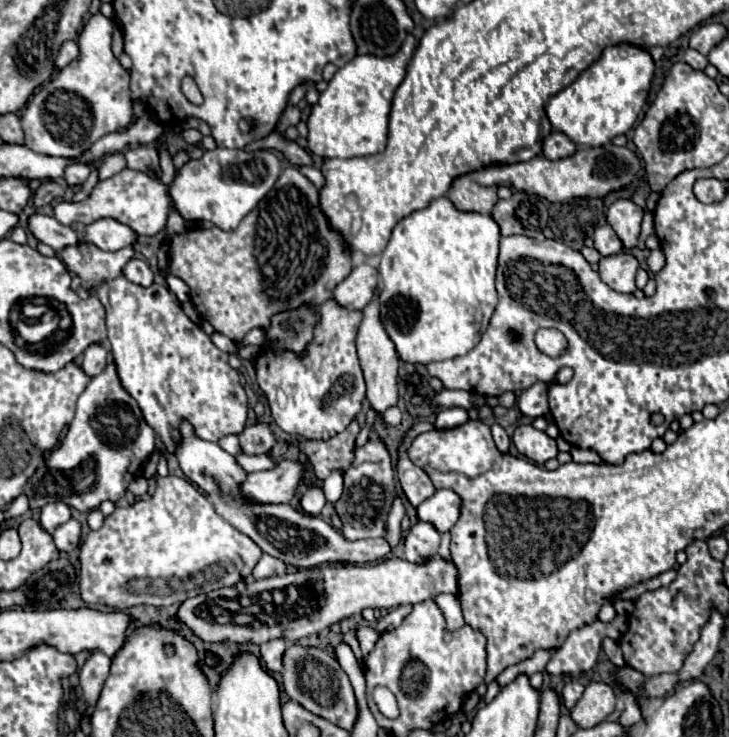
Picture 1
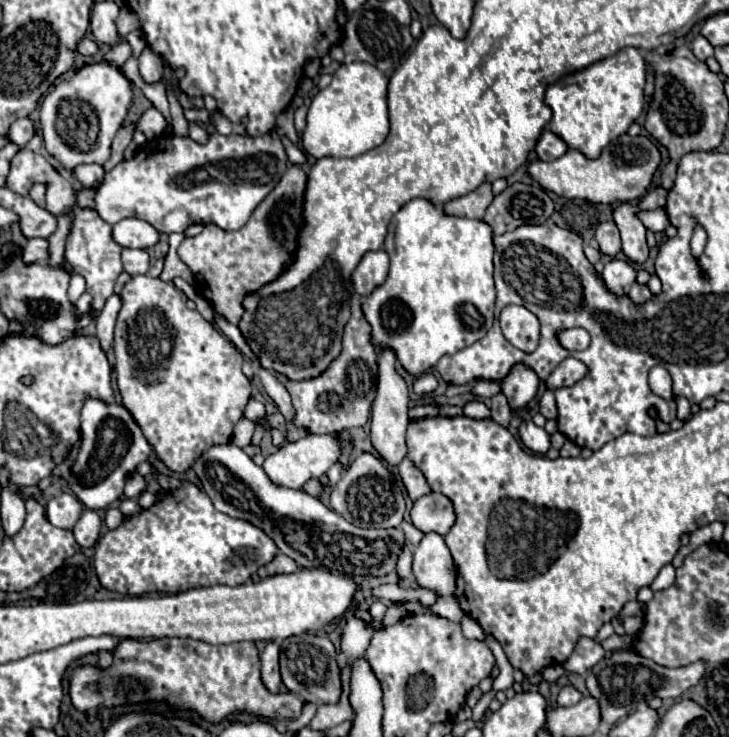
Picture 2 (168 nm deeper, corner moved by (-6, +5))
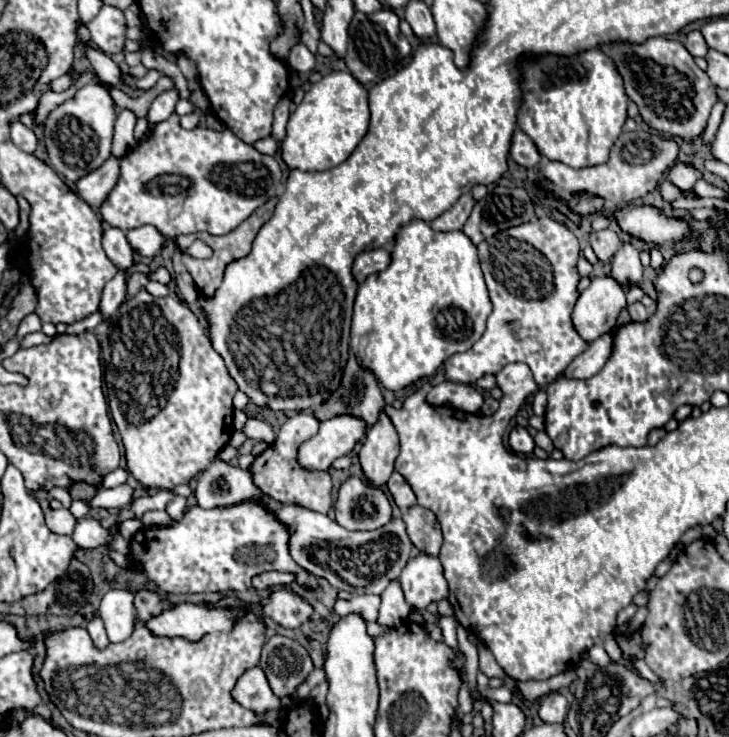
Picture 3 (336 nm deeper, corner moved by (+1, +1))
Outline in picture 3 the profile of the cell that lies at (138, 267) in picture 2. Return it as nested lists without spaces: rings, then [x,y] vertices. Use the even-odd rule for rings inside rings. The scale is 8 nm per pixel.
[[[105,226],[103,230],[103,250],[109,256],[109,260],[119,268],[131,268],[133,266],[133,250],[125,238],[123,230],[117,230],[113,226]]]

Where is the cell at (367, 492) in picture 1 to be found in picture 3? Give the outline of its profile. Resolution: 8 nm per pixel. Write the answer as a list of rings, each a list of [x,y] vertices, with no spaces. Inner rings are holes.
[[[349,478],[333,504],[337,522],[347,530],[377,530],[391,520],[391,504],[381,488]]]

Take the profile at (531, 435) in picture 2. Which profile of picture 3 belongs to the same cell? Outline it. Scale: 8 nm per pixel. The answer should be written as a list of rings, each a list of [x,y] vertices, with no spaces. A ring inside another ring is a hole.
[[[515,426],[511,430],[511,434],[509,434],[509,446],[517,454],[531,454],[533,448],[535,448],[535,442],[533,442],[531,434],[523,426]]]

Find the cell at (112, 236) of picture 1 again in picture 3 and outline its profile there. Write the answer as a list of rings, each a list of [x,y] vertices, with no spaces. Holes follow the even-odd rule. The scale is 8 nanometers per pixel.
[[[141,226],[141,228],[129,230],[129,232],[125,232],[125,236],[127,236],[131,248],[137,254],[147,256],[147,258],[157,256],[167,242],[167,238],[155,226]]]

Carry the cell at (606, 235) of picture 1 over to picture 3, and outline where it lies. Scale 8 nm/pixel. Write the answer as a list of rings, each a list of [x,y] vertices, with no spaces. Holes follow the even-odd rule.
[[[607,228],[607,230],[595,232],[591,236],[591,248],[595,250],[595,254],[601,262],[609,262],[613,258],[613,254],[621,248],[621,240],[613,230]]]

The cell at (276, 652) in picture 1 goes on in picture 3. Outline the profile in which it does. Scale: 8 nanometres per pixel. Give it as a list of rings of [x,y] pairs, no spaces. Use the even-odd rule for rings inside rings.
[[[259,666],[247,670],[239,680],[237,686],[233,686],[233,700],[247,710],[279,710],[281,700],[271,692],[271,686]]]

